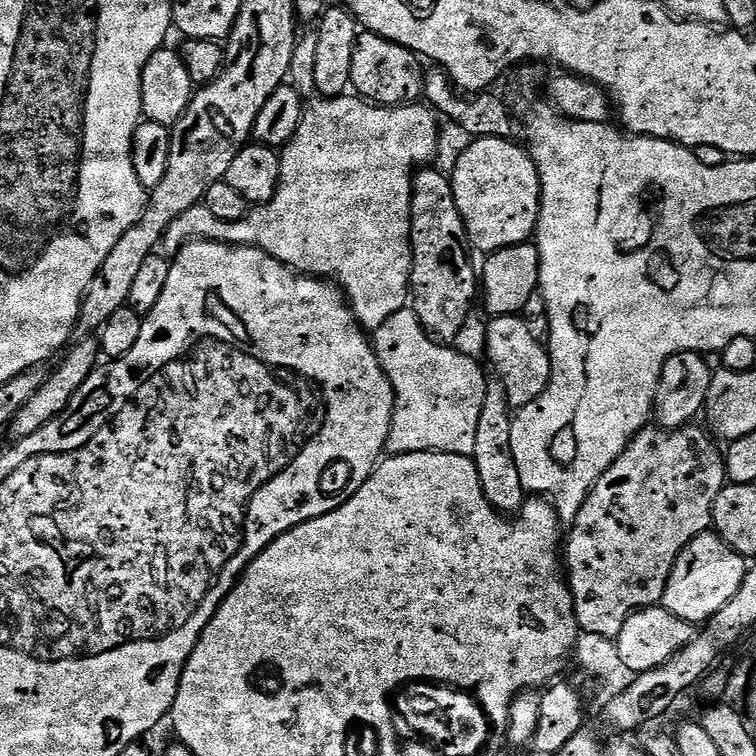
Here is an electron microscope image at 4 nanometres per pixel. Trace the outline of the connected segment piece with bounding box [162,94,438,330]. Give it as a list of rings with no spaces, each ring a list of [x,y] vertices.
[[[345,94],[343,96],[329,96],[327,98],[316,98],[316,101],[312,105],[310,103],[303,109],[303,116],[301,122],[297,127],[296,133],[290,138],[288,144],[282,148],[280,152],[280,181],[278,182],[278,190],[274,194],[274,198],[268,204],[258,204],[255,205],[249,211],[247,216],[243,216],[238,222],[222,222],[218,218],[214,218],[210,215],[205,215],[199,207],[191,208],[186,214],[182,214],[174,221],[174,223],[168,227],[164,239],[162,241],[162,248],[165,253],[175,254],[188,243],[193,237],[199,238],[201,240],[217,240],[223,244],[245,244],[251,248],[260,248],[266,254],[270,254],[274,258],[278,258],[278,262],[282,262],[286,266],[290,266],[296,272],[303,272],[307,275],[314,276],[317,278],[323,278],[325,280],[331,280],[333,282],[338,281],[339,287],[342,289],[350,307],[352,310],[352,315],[356,317],[356,321],[360,323],[360,327],[365,330],[374,330],[378,326],[382,326],[382,322],[386,322],[386,318],[390,318],[390,314],[398,314],[398,310],[409,307],[410,304],[410,289],[412,287],[412,215],[410,214],[410,202],[412,201],[412,178],[414,175],[414,170],[419,169],[421,166],[428,166],[437,159],[437,141],[438,141],[438,116],[431,107],[423,106],[420,108],[419,103],[414,104],[401,104],[399,106],[385,106],[382,104],[373,104],[371,100],[365,100],[355,94]]]

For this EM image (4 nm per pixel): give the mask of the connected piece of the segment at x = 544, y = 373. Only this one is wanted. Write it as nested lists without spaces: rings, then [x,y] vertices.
[[[523,315],[494,316],[487,321],[488,329],[484,332],[484,348],[488,351],[488,360],[492,363],[495,379],[506,390],[508,405],[514,410],[524,408],[546,386],[550,380],[552,360],[548,357],[548,349],[542,343],[541,337],[535,336]]]

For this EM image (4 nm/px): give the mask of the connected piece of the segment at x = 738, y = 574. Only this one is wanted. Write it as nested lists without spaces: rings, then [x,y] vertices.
[[[715,531],[703,532],[676,555],[668,572],[662,606],[670,610],[670,614],[694,626],[703,625],[714,614],[718,614],[718,610],[722,610],[722,606],[726,606],[734,594],[738,594],[747,573],[745,557],[739,556]]]

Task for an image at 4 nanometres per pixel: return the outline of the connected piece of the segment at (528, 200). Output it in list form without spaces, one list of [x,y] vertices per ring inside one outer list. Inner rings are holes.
[[[489,136],[473,139],[465,143],[450,170],[454,202],[458,202],[458,214],[462,214],[469,245],[477,253],[491,254],[506,246],[527,244],[535,237],[540,213],[540,179],[536,163],[517,144]]]

